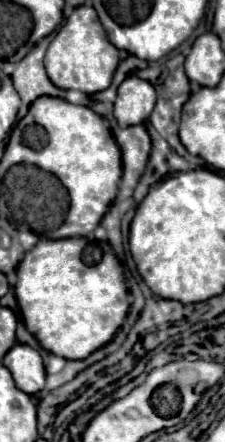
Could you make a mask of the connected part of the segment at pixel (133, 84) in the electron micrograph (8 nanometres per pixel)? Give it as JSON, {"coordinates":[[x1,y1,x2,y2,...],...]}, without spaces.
{"coordinates":[[128,76,120,88,114,102,114,118,120,128,134,124,144,124,156,104,156,90,150,82,136,76]]}

